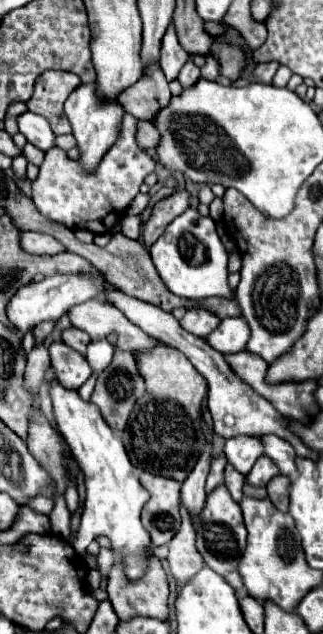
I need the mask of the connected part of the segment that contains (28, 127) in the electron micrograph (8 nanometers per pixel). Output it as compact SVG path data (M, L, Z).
M25 112L23 116L19 116L19 132L27 138L29 144L37 146L41 152L55 148L55 134L49 122L33 112Z

